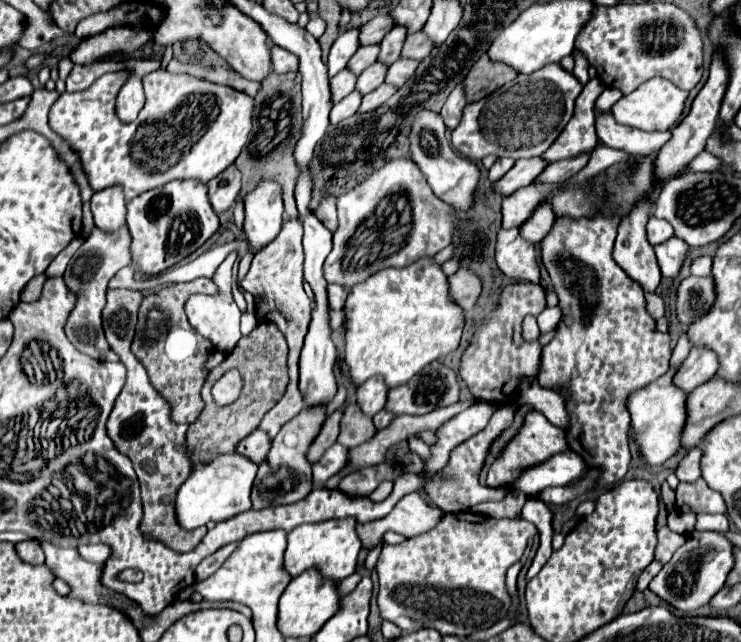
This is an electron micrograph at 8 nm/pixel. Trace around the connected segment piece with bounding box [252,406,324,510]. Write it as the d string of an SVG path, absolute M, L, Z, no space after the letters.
M324 406L322 408L304 408L296 418L282 426L278 436L272 440L272 448L266 456L266 464L260 464L258 476L252 486L252 508L262 510L280 504L292 504L302 500L312 490L312 470L306 462L306 450L310 442L320 432L324 422Z

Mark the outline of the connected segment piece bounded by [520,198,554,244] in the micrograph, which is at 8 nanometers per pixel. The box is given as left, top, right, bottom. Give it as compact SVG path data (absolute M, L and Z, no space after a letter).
M548 198L544 202L540 202L540 206L532 212L532 216L520 226L520 236L524 236L524 240L538 244L548 234L548 230L554 224L554 212L552 212L550 202L552 200L548 200Z

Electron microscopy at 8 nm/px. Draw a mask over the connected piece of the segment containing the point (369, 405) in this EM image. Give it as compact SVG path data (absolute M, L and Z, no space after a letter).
M380 376L368 378L356 390L356 404L366 416L374 416L376 412L380 412L384 408L386 392L388 392L388 388Z

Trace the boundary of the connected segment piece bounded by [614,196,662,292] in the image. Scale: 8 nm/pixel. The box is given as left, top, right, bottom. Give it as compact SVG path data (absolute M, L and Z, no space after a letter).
M642 196L632 206L632 210L628 212L628 216L624 216L624 220L620 222L616 244L614 244L614 260L646 292L654 292L656 286L660 284L660 278L662 278L658 262L656 262L656 256L654 256L654 248L648 244L648 238L646 238L646 222L650 218L650 212L652 212L652 198L650 196Z

